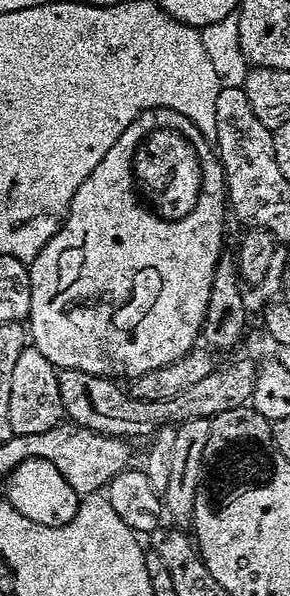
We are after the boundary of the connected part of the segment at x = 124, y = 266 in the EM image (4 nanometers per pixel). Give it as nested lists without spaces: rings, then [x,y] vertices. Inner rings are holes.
[[[174,109],[143,111],[132,123],[128,123],[124,135],[120,135],[120,139],[116,139],[116,143],[108,147],[108,155],[104,155],[104,159],[96,163],[96,171],[92,171],[92,175],[88,175],[84,183],[80,183],[80,191],[76,191],[57,235],[29,262],[32,307],[28,318],[28,337],[33,348],[38,349],[40,355],[44,355],[44,359],[48,359],[48,363],[52,363],[57,370],[88,371],[88,375],[111,379],[133,379],[176,363],[199,344],[205,313],[208,311],[214,268],[218,263],[222,240],[226,237],[226,213],[228,217],[226,172],[222,170],[215,146],[187,117]]]

